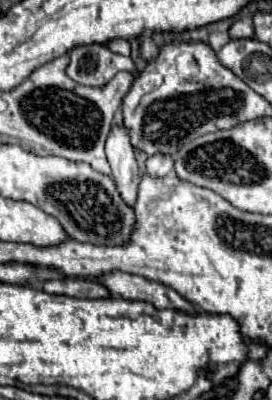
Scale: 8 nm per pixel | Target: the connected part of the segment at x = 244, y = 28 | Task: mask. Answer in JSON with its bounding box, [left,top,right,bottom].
[230,20,254,38]

